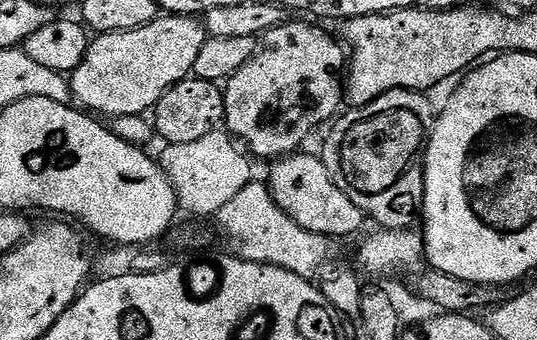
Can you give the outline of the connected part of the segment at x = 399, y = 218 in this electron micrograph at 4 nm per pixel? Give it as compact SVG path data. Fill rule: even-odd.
M395 88L391 92L381 94L381 98L377 98L373 102L369 102L360 108L351 108L347 113L336 122L330 125L331 133L327 136L327 141L323 144L323 152L321 151L321 159L325 167L329 170L329 174L333 178L333 182L343 193L349 198L349 202L353 202L353 206L357 206L362 210L364 217L373 219L379 223L378 227L383 230L411 230L416 227L417 221L420 219L423 211L423 162L421 157L424 155L427 146L427 137L431 134L431 128L435 124L437 115L436 109L431 109L431 104L427 101L428 97L421 92L413 92L409 88Z

